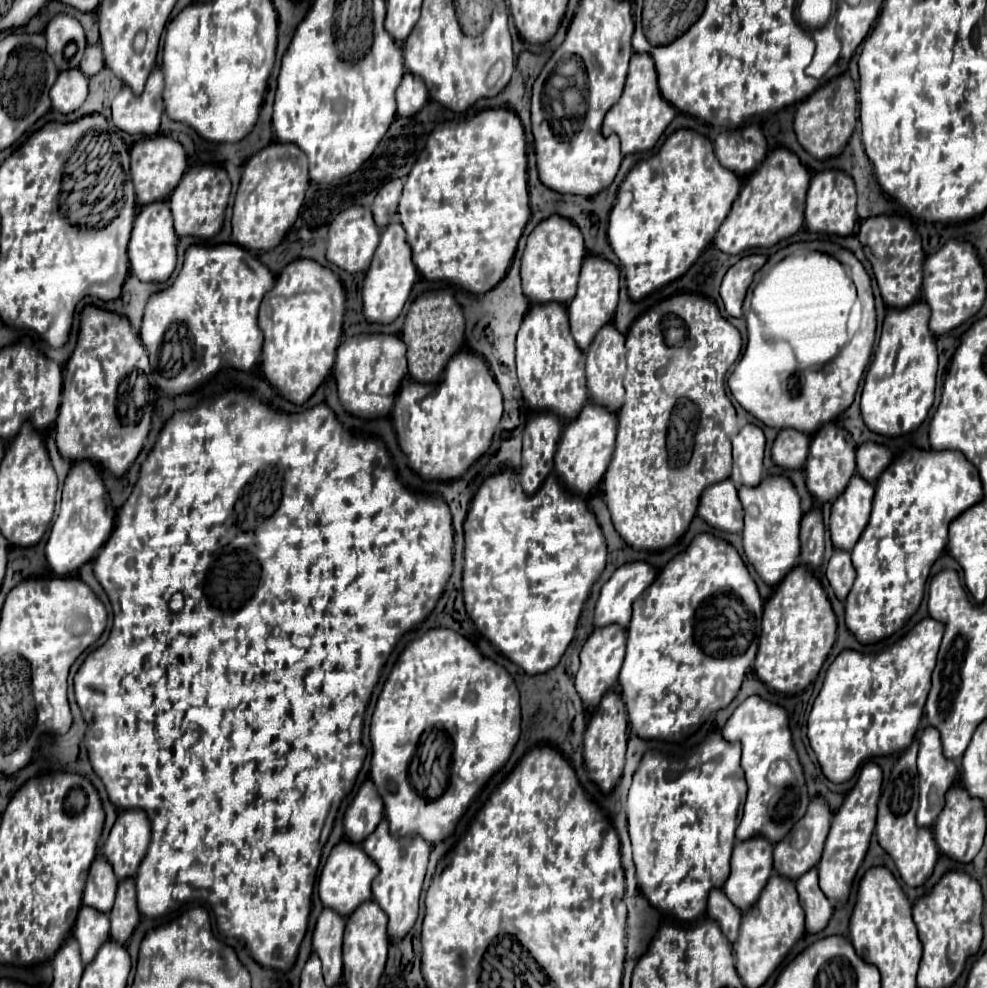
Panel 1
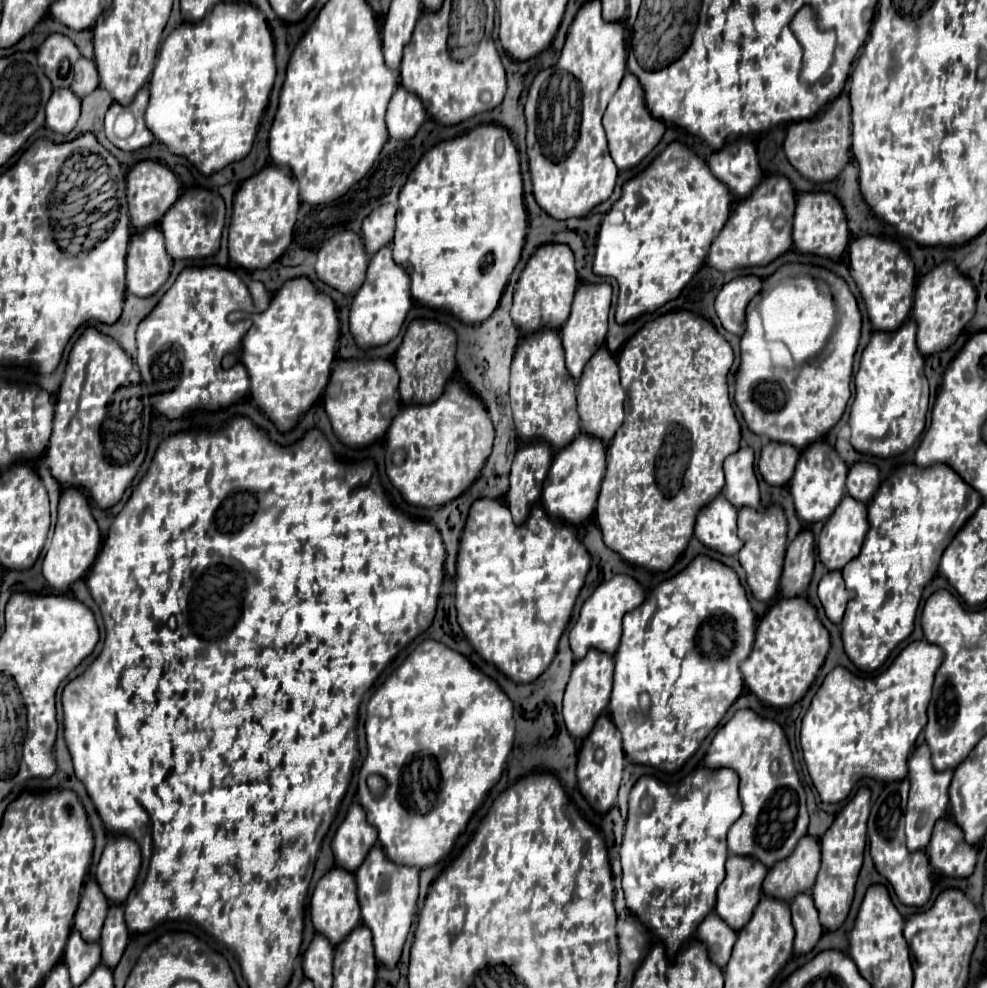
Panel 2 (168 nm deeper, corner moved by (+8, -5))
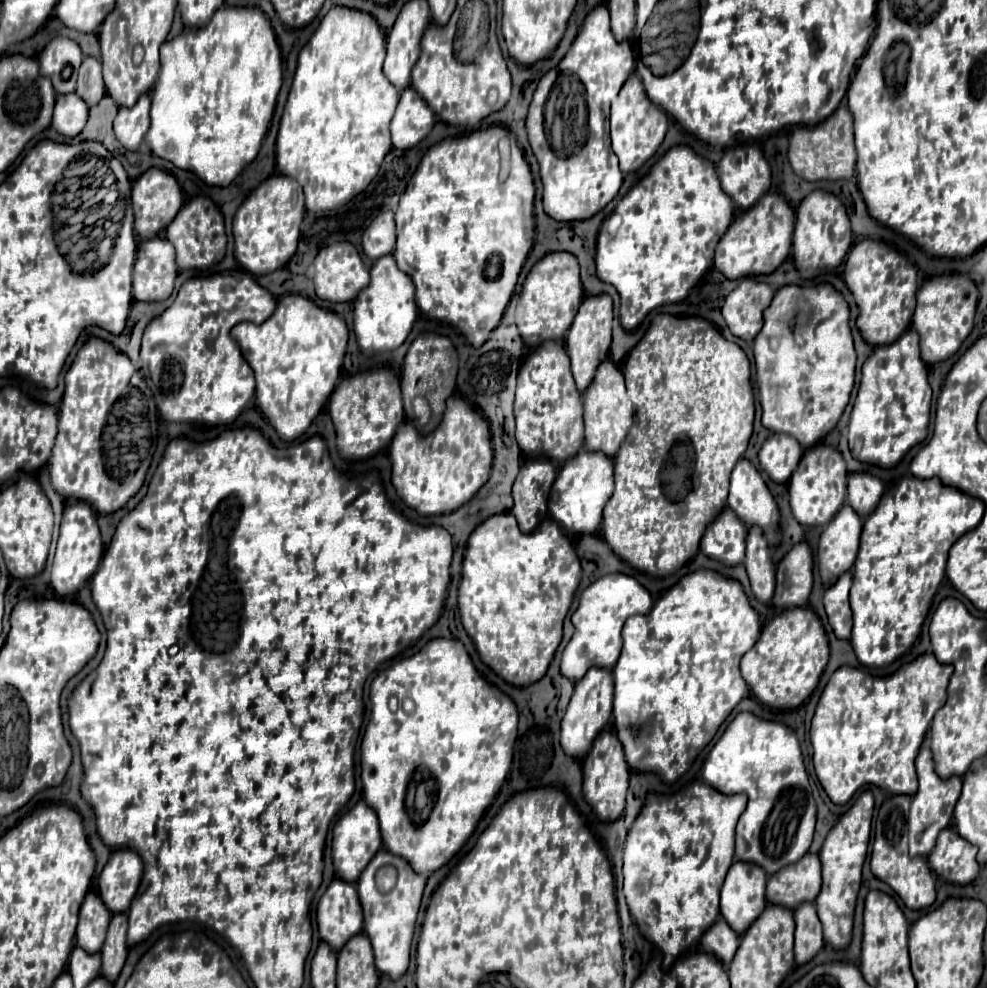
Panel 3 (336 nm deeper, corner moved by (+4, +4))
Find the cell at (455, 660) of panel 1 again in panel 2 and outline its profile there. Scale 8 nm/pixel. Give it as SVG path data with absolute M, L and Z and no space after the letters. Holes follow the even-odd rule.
M427 639L421 645L415 647L415 651L403 661L403 665L373 693L371 701L367 703L367 723L365 723L365 731L367 731L367 757L359 769L359 801L367 813L367 821L369 825L373 825L379 833L379 841L383 845L385 855L397 863L397 865L409 865L409 867L417 867L417 869L425 869L431 865L437 865L441 859L445 859L457 837L467 829L469 819L473 817L473 813L479 809L479 805L483 803L485 795L491 791L491 787L501 779L501 773L505 769L505 761L509 757L509 751L513 747L513 739L515 739L515 721L513 721L513 703L509 701L509 697L501 691L501 687L489 679L487 675L483 675L477 667L473 667L461 653L449 649L447 645ZM371 773L381 775L383 779L387 779L387 789L381 795L373 795L367 787L367 777Z

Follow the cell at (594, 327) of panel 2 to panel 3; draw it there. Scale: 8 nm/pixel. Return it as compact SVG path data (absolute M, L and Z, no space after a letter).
M609 294L583 298L565 338L565 348L571 358L571 372L573 372L579 392L583 392L589 386L589 382L593 380L595 368L607 358L607 352L611 346L611 322L613 322L613 300Z

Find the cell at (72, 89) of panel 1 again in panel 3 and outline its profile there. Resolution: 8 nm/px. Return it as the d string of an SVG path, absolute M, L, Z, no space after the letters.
M59 94L51 126L65 136L77 136L87 122L87 106L77 94Z

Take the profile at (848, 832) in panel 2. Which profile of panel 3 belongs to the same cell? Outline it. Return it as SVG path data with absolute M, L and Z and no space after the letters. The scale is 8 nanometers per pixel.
M865 790L853 802L853 806L837 820L837 824L829 830L823 848L819 852L823 864L823 888L815 898L817 914L823 924L825 942L833 948L845 948L851 942L851 928L853 928L853 912L855 900L861 886L861 868L867 856L869 846L869 832L871 832L871 818L873 818L873 794Z

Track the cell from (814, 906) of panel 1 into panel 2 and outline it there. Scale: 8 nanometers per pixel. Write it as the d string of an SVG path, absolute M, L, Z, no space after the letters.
M797 895L791 901L791 913L795 927L793 951L795 955L805 955L817 945L817 941L823 935L823 927L817 919L817 909L813 907L811 895Z

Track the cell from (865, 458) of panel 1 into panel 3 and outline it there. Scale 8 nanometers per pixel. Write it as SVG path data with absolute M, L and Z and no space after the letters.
M853 472L849 476L847 502L853 506L853 510L859 516L867 516L875 510L883 490L885 490L883 482L877 476L873 476L869 472Z

